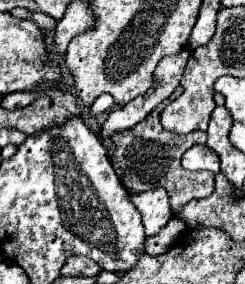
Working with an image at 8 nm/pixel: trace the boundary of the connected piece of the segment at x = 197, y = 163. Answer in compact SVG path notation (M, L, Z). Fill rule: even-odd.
M197 144L182 156L182 166L190 171L209 170L214 174L220 172L220 160L215 152L206 145Z

